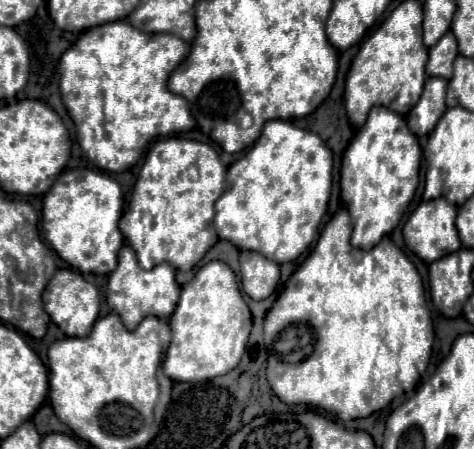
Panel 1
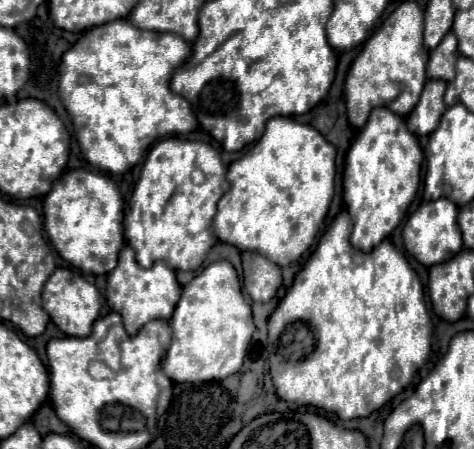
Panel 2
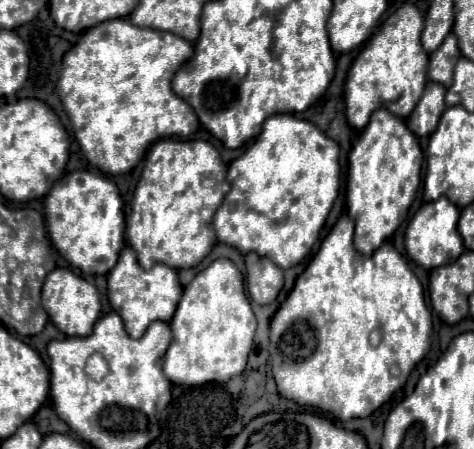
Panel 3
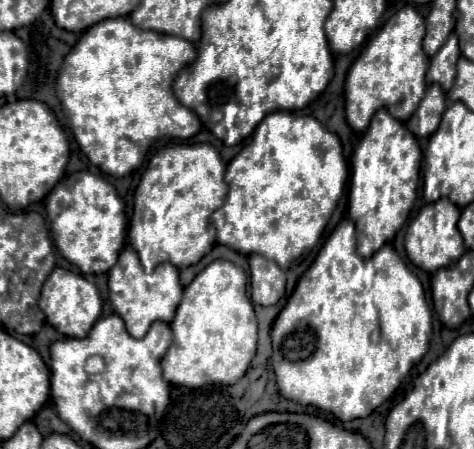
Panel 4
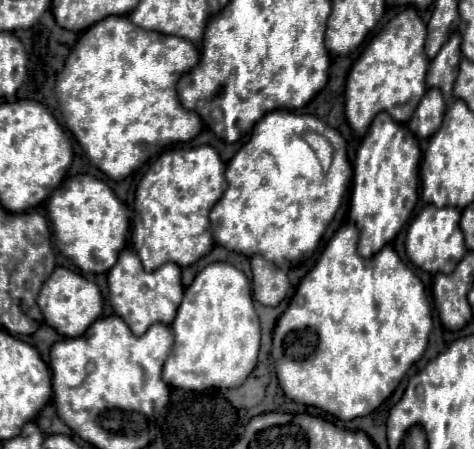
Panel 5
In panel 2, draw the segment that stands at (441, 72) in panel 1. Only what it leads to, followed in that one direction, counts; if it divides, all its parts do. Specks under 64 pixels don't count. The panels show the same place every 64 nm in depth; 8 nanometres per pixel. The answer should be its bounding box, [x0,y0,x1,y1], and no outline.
[426,32,458,82]

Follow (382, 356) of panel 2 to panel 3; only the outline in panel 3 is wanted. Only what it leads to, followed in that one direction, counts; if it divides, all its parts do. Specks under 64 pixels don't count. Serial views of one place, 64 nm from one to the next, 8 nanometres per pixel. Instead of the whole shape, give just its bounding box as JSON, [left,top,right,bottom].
[270,216,432,420]

